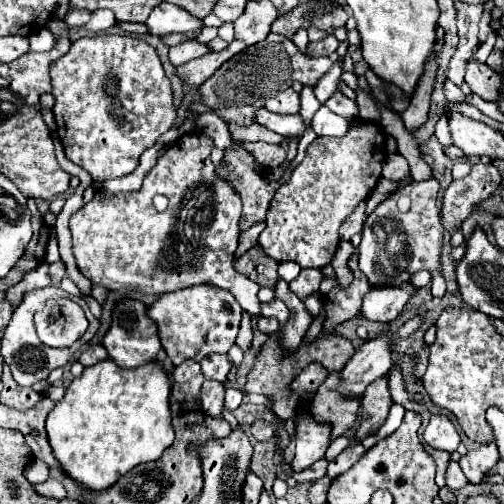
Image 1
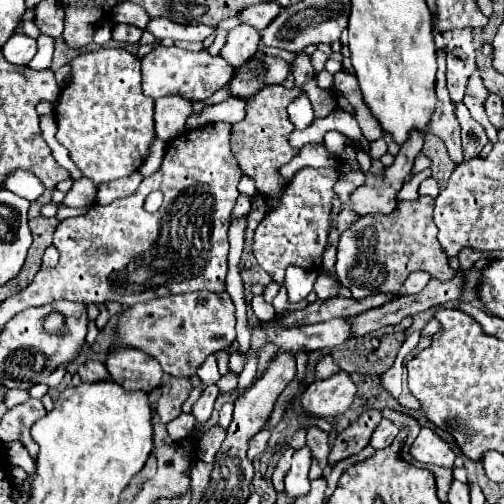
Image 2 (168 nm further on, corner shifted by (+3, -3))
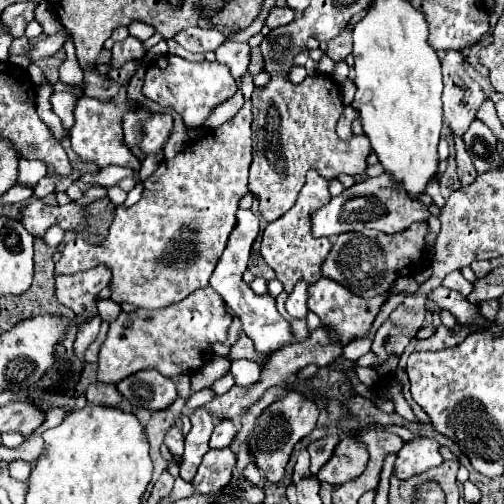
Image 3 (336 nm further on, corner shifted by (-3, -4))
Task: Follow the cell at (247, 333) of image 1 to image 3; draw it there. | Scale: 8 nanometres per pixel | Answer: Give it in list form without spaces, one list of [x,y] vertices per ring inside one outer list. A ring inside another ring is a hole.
[[[228,373],[226,377],[222,377],[222,379],[218,379],[218,381],[214,381],[212,385],[210,385],[210,391],[218,397],[218,395],[222,395],[222,393],[226,393],[230,387],[234,385],[234,379],[232,379],[232,375]]]

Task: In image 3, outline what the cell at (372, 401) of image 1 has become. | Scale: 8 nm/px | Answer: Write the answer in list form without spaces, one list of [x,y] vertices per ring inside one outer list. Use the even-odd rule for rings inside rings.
[[[344,437],[336,447],[332,459],[316,473],[320,483],[330,485],[344,485],[346,481],[356,479],[368,461],[368,451],[362,443],[356,443],[350,437]]]

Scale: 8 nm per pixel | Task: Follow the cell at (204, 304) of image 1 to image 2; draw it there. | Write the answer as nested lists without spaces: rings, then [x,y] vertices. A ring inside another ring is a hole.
[[[228,292],[172,294],[130,306],[118,322],[116,344],[138,348],[154,356],[170,376],[194,376],[198,366],[236,338],[236,308]]]

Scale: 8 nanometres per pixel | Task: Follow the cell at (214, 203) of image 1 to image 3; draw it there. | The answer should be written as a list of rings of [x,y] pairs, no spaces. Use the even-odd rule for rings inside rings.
[[[246,101],[228,123],[200,135],[198,141],[190,143],[174,159],[162,161],[158,169],[144,181],[142,199],[130,209],[124,209],[122,205],[116,207],[108,239],[100,245],[90,245],[82,239],[66,243],[62,249],[62,259],[56,263],[56,273],[70,275],[104,263],[112,269],[112,299],[118,303],[134,303],[146,309],[168,307],[176,301],[182,301],[196,289],[208,287],[208,279],[224,251],[230,231],[234,229],[238,201],[248,193],[248,167],[252,163],[250,123],[252,103]]]

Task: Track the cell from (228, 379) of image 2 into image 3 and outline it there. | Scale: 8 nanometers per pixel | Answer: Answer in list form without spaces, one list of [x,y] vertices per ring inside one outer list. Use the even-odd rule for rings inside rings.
[[[202,389],[202,391],[196,391],[188,401],[186,401],[186,407],[188,409],[196,409],[196,407],[200,407],[200,405],[204,405],[206,401],[210,401],[210,399],[214,399],[214,395],[212,395],[212,391],[208,391],[208,389]]]

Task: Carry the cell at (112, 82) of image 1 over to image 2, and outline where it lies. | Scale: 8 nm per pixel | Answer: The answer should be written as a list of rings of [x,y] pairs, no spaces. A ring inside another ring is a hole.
[[[100,48],[96,52],[84,52],[74,56],[70,62],[70,80],[62,86],[56,100],[54,116],[58,124],[56,140],[68,148],[72,162],[78,170],[90,178],[96,186],[130,176],[142,166],[150,154],[150,146],[156,140],[154,132],[154,100],[142,92],[140,58],[124,48]]]

